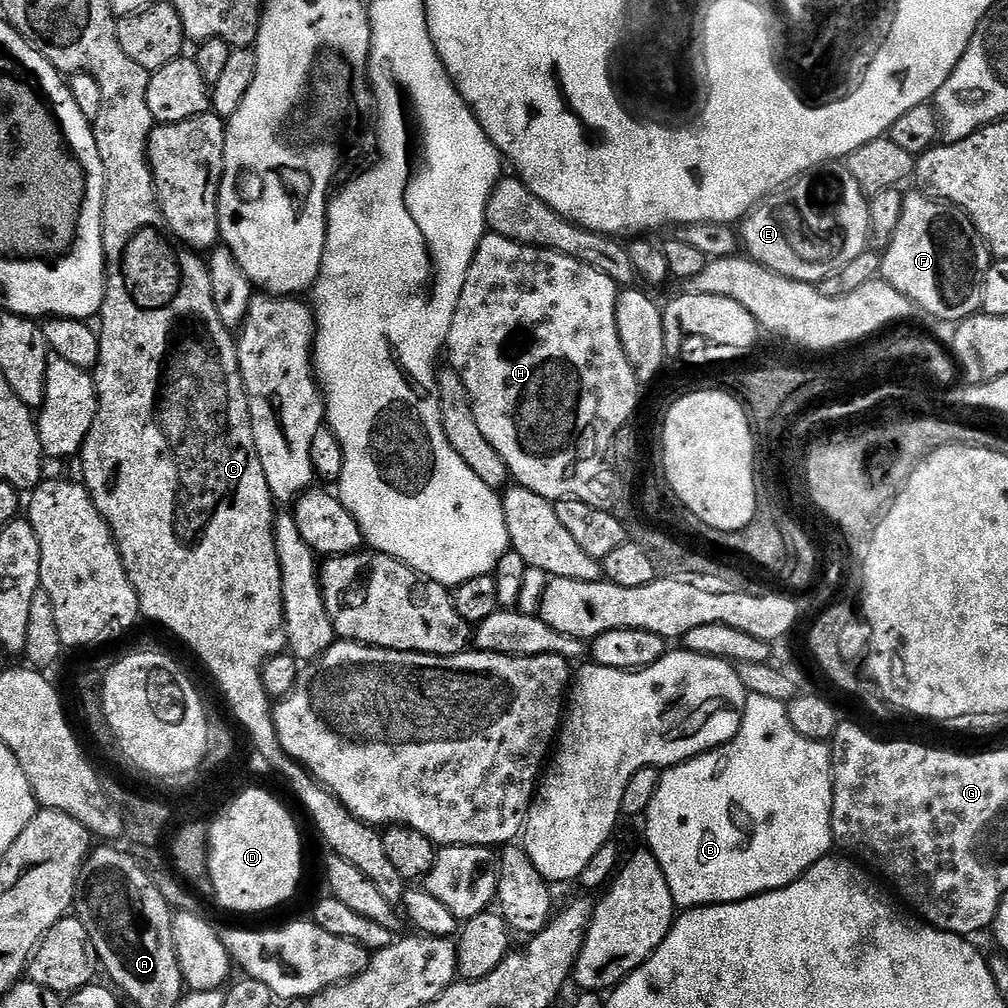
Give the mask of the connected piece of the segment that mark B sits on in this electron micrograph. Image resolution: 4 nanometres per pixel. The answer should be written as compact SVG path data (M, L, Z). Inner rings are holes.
M749 695L744 707L742 726L731 742L723 744L721 748L711 748L709 752L703 752L693 760L684 760L660 772L658 790L654 790L654 802L650 802L644 822L644 836L648 839L647 851L652 852L654 858L658 858L658 866L662 866L666 882L670 882L670 894L677 909L704 908L708 904L737 904L751 896L785 888L790 882L797 880L807 868L814 866L833 851L832 749L823 740L802 738L802 734L798 734L798 730L790 726L785 701Z

